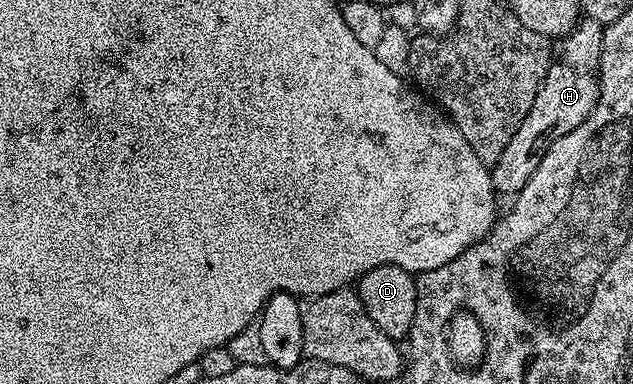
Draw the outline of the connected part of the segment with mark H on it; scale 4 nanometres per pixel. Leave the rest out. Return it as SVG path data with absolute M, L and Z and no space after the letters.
M582 18L573 31L558 38L552 44L552 59L542 87L535 95L535 101L522 123L515 129L514 136L491 167L493 189L498 196L516 197L531 181L531 173L539 169L539 161L559 141L559 137L567 137L595 109L601 88L601 46L605 27L588 18Z

